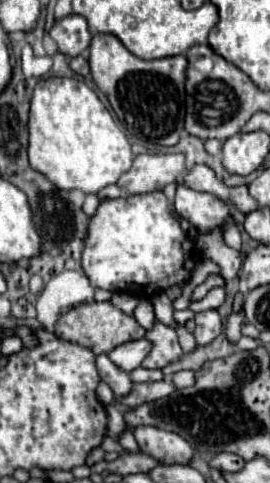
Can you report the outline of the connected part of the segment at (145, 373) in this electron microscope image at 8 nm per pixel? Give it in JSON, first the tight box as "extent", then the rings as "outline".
{"extent":[131,369,163,383],"outline":[[[135,369],[131,371],[131,379],[135,383],[143,383],[143,381],[161,381],[163,379],[163,373],[161,371],[151,371],[151,369]]]}

